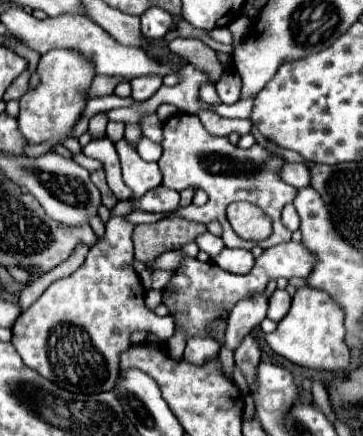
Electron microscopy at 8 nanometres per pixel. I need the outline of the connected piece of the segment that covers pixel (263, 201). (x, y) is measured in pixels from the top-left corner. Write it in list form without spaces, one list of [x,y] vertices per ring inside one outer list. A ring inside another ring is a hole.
[[[180,114],[170,118],[164,124],[164,142],[162,142],[164,154],[160,158],[160,170],[164,174],[164,186],[174,188],[174,190],[184,190],[184,188],[194,188],[194,190],[204,190],[210,200],[204,206],[186,206],[182,210],[176,210],[172,216],[184,216],[202,224],[208,224],[212,220],[218,220],[224,228],[224,244],[228,248],[254,248],[256,244],[260,244],[262,248],[272,248],[276,244],[284,244],[292,238],[292,232],[286,230],[280,222],[280,214],[282,208],[294,200],[296,196],[296,188],[286,184],[280,178],[280,166],[284,166],[284,158],[278,156],[276,152],[272,154],[266,146],[262,144],[254,144],[248,150],[242,150],[234,144],[230,144],[228,138],[220,138],[220,136],[212,136],[206,132],[206,128],[202,126],[200,118],[194,114]],[[230,202],[254,202],[256,206],[260,206],[272,220],[272,234],[262,240],[262,242],[248,242],[242,240],[230,226],[228,218],[226,218],[226,208]]]

